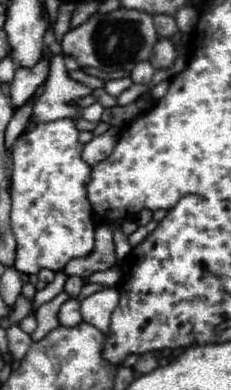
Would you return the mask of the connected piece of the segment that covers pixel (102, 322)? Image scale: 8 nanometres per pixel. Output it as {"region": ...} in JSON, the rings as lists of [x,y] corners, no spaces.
{"region":[[[104,287],[102,291],[92,293],[90,297],[86,297],[80,303],[84,321],[98,327],[102,333],[108,333],[110,317],[118,305],[118,299],[120,299],[120,295],[118,295],[118,289],[114,289],[114,287]]]}

